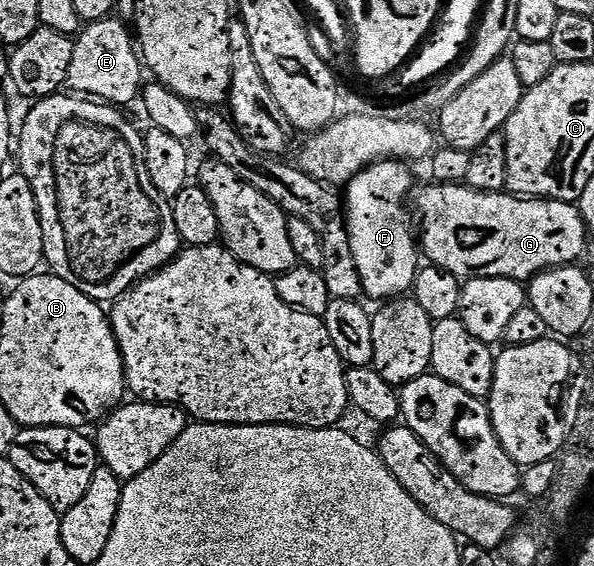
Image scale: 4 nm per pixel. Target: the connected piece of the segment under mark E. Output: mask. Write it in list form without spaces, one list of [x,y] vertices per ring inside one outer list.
[[[106,18],[94,20],[84,25],[83,31],[76,37],[75,54],[71,60],[69,71],[68,87],[74,93],[84,94],[89,98],[96,98],[104,103],[114,106],[126,106],[133,99],[140,97],[143,92],[143,79],[141,80],[141,68],[143,60],[139,55],[138,45],[135,43],[135,36],[129,33],[126,21],[121,18]]]

